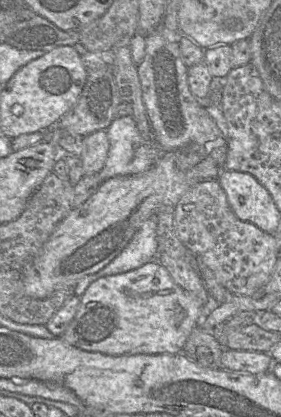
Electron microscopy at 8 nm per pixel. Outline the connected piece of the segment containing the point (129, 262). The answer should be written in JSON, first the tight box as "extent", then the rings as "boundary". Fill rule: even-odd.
{"extent":[75,216,157,298],"boundary":[[[157,216],[147,219],[123,251],[106,267],[95,274],[82,278],[75,287],[75,296],[81,298],[96,280],[135,270],[146,263],[157,260]]]}

